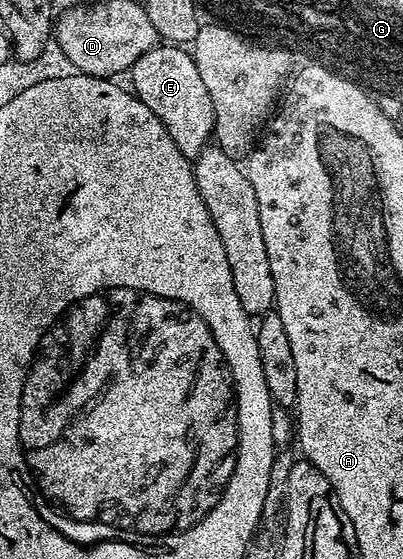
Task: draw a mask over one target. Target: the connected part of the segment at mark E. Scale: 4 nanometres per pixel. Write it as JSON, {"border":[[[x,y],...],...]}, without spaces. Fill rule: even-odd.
{"border":[[[166,42],[156,44],[153,50],[141,54],[141,58],[133,62],[130,76],[130,87],[135,95],[145,102],[145,106],[149,106],[149,110],[153,110],[153,114],[157,114],[161,126],[169,130],[169,138],[173,138],[183,156],[194,158],[212,143],[215,134],[213,101],[186,47]]]}

